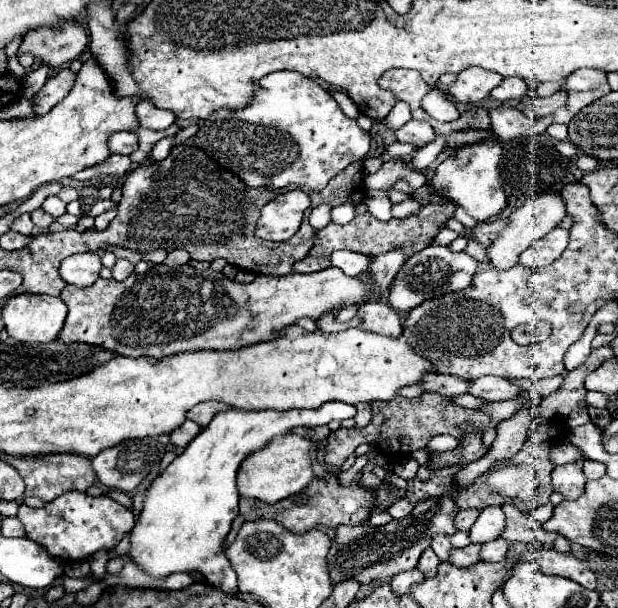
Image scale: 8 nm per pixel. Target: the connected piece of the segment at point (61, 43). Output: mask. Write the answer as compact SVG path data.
M78 22L62 26L62 30L32 30L18 48L18 56L32 54L50 68L60 68L78 58L88 44L86 32Z

